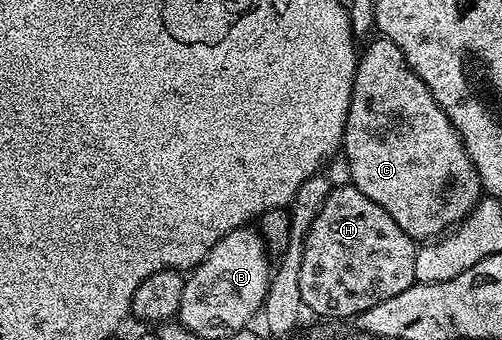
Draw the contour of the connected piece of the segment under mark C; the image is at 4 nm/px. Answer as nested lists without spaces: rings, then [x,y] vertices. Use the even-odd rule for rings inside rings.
[[[378,35],[375,38],[366,50],[361,50],[358,59],[341,148],[344,153],[346,149],[346,161],[350,164],[349,180],[354,186],[364,191],[372,203],[380,203],[380,207],[396,219],[404,235],[416,243],[426,243],[453,229],[478,206],[484,196],[482,181],[456,127],[448,115],[444,115],[436,99],[432,99],[432,91],[428,91],[420,75],[408,67],[400,47],[387,37]]]

